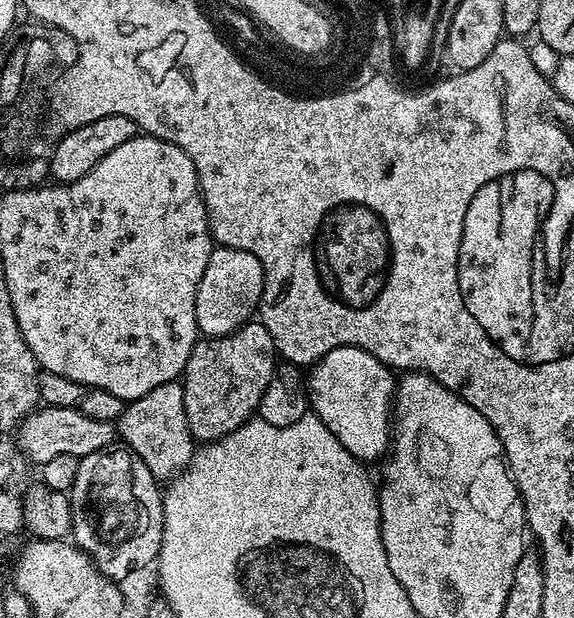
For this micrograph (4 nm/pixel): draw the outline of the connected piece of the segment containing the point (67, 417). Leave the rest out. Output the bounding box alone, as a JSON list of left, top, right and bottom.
[18,406,118,465]

